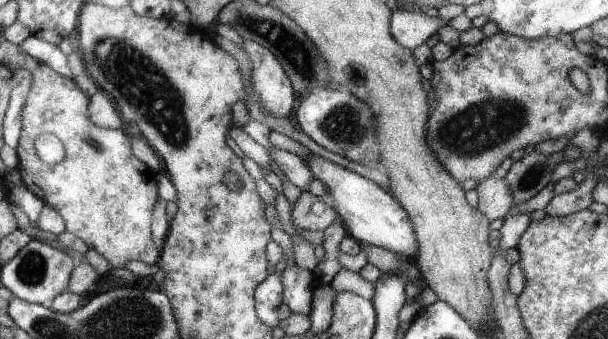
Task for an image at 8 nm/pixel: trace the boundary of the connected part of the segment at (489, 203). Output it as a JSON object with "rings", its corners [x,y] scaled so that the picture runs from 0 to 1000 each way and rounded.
{"rings":[[[803,522],[793,537],[785,540],[783,555],[788,596],[785,619],[796,634],[804,655],[814,646],[826,646],[837,614],[847,602],[840,596],[840,566],[827,528]]]}

